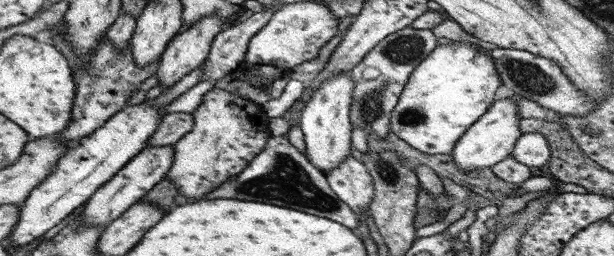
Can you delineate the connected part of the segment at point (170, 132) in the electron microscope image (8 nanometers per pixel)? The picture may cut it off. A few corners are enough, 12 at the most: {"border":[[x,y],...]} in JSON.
{"border":[[190,113],[164,114],[145,147],[171,145],[192,129]]}

